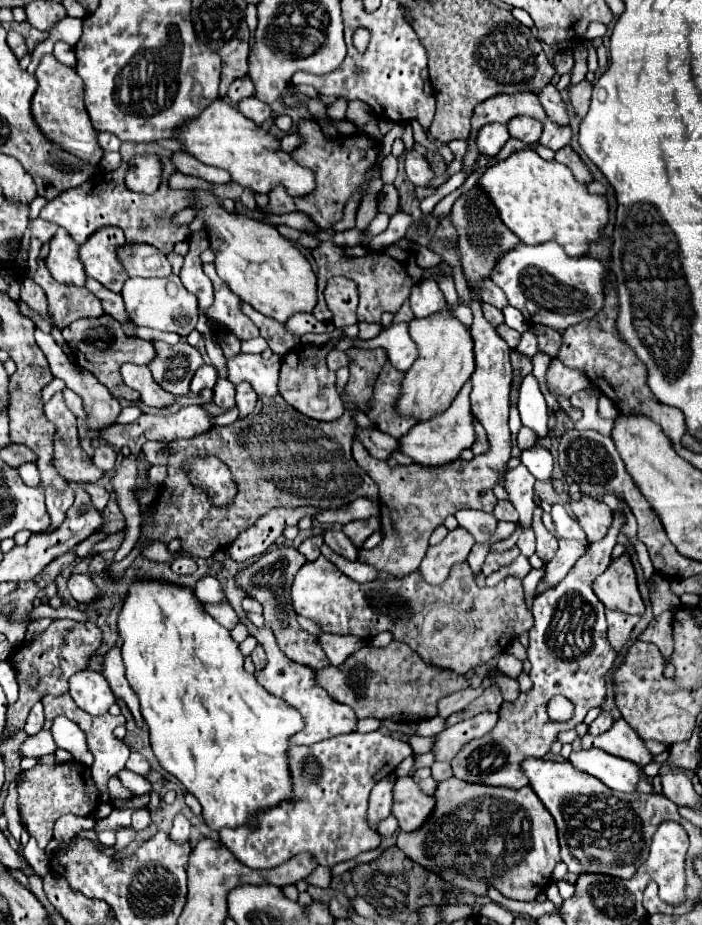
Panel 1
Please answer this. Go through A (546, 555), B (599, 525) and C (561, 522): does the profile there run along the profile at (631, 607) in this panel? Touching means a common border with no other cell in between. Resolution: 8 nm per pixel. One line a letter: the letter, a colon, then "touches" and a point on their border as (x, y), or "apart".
A: apart
B: apart
C: apart

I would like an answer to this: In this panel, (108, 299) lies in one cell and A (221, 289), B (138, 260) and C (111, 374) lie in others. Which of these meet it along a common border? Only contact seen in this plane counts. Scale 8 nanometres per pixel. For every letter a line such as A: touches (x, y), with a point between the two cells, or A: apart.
A: apart
B: apart
C: touches (121, 326)

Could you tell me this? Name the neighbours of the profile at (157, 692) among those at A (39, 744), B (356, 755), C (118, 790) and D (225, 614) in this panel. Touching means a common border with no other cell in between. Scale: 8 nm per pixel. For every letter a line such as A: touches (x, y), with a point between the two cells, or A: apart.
A: apart
B: touches (273, 806)
C: apart
D: touches (214, 619)

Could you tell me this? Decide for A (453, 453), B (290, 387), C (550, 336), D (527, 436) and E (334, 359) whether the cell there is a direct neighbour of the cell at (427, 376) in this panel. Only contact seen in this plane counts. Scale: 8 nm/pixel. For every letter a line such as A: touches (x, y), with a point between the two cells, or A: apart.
A: touches (448, 405)
B: apart
C: apart
D: apart
E: apart

